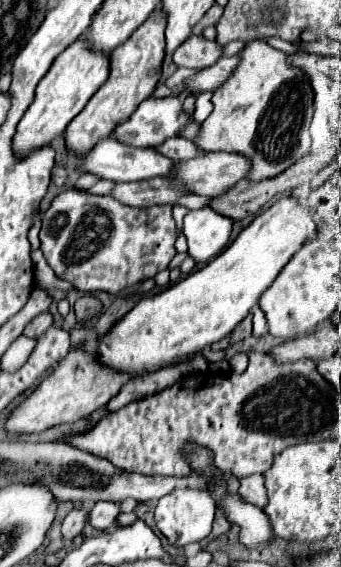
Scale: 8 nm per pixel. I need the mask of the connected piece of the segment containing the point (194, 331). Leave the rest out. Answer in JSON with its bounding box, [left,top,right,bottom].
[97,196,321,376]

